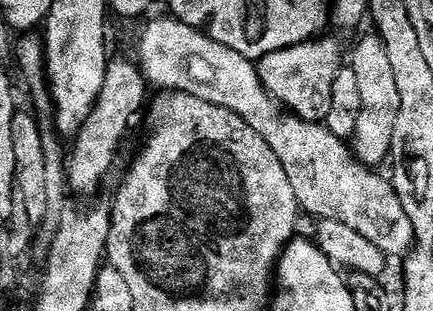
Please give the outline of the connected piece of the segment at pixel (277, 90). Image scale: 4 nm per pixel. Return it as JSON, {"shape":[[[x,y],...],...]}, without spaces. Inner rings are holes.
{"shape":[[[322,36],[283,48],[283,52],[271,52],[271,56],[263,56],[256,63],[257,74],[272,98],[277,99],[288,113],[302,118],[305,122],[324,123],[331,112],[331,88],[335,88],[335,76],[343,68],[341,62],[341,46],[332,42],[329,36]]]}

